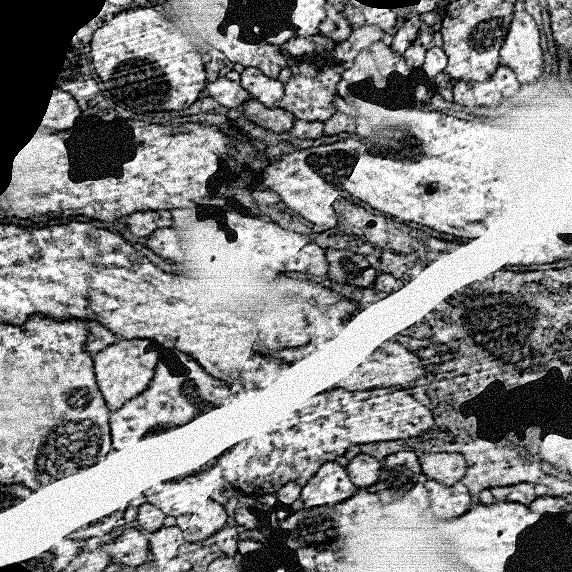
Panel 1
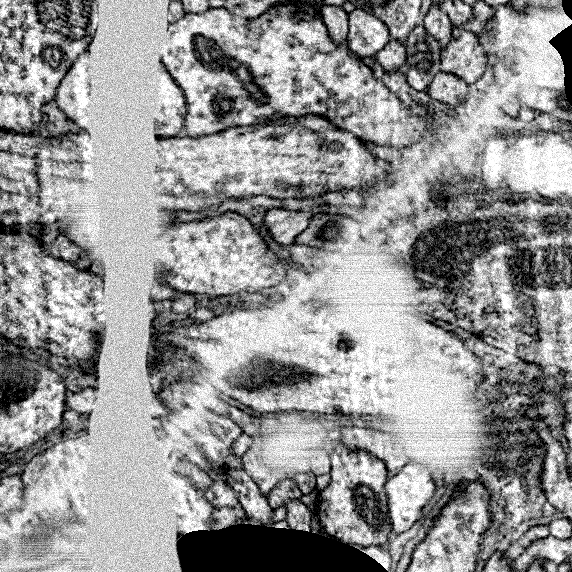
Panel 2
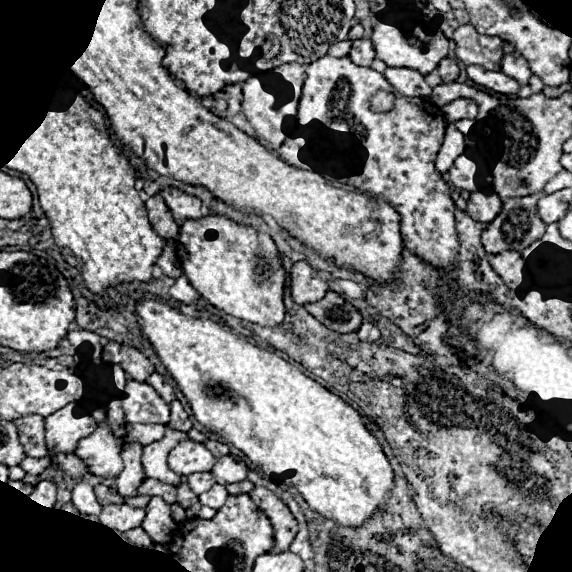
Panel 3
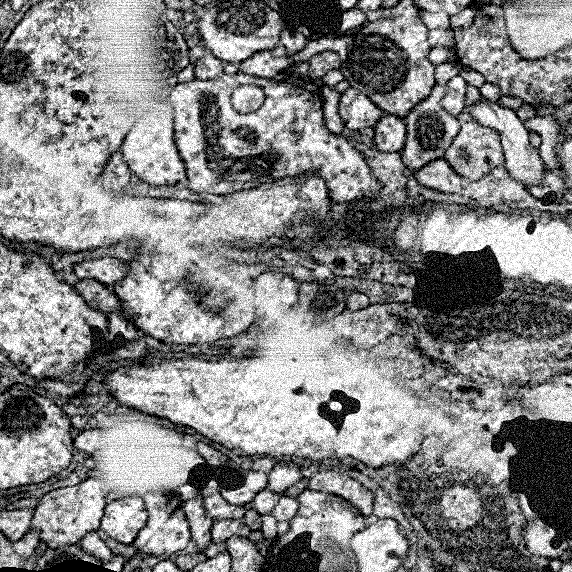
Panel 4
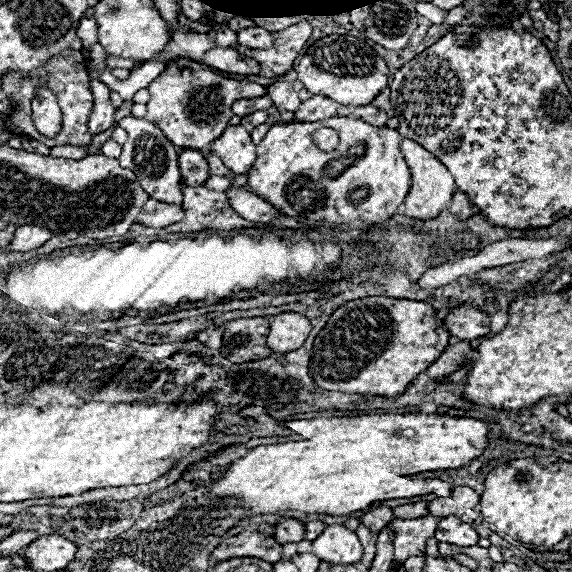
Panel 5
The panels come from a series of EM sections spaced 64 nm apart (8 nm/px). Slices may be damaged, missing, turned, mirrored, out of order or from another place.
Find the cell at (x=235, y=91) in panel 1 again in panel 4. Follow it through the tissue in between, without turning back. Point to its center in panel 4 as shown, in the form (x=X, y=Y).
(x=90, y=441)

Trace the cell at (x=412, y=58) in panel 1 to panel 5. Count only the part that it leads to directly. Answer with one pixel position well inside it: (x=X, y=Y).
(x=309, y=566)

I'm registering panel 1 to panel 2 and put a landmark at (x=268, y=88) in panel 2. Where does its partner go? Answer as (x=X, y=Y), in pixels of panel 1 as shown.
(x=242, y=382)

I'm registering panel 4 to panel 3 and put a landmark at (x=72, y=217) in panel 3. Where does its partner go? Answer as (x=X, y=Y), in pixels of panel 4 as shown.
(x=18, y=341)

